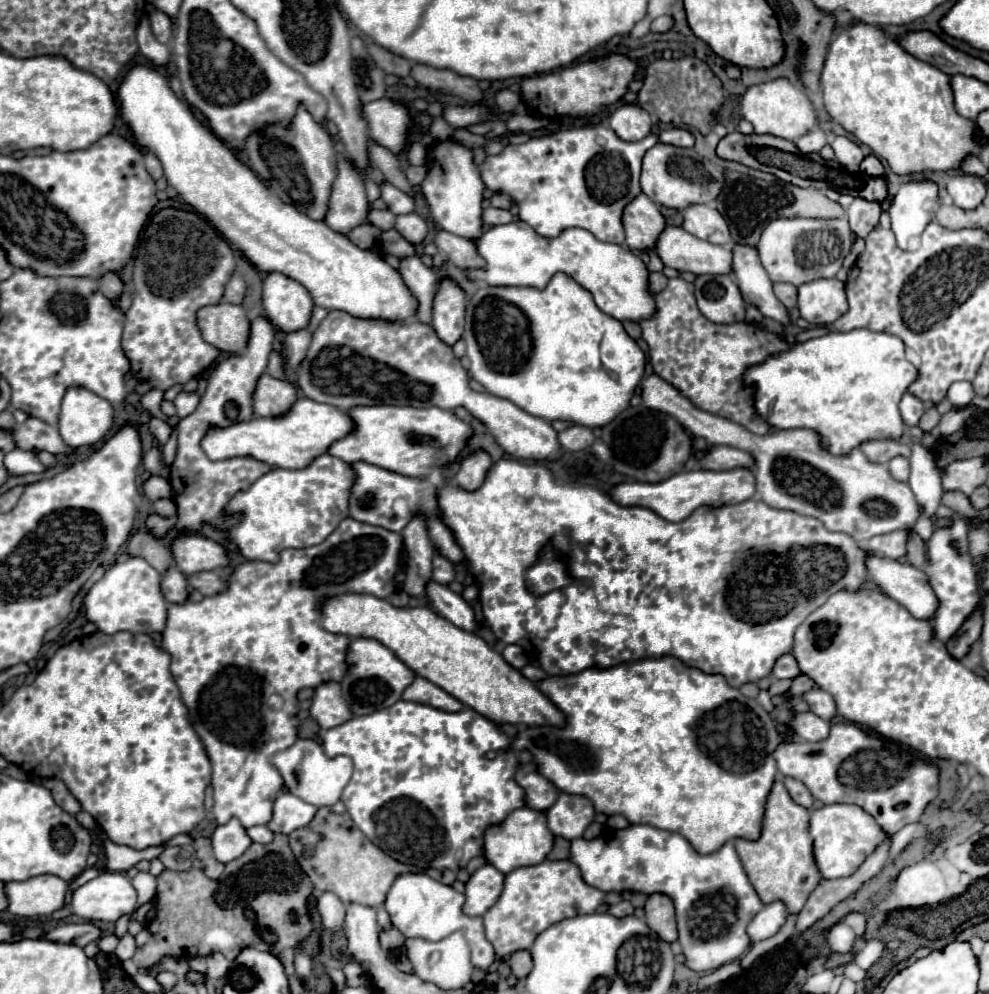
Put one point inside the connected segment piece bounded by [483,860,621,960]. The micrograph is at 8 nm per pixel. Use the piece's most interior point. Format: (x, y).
(535, 897)

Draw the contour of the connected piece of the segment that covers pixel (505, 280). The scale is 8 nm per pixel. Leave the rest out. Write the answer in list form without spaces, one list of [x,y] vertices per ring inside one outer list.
[[[515,220],[515,222],[503,224],[503,226],[491,226],[475,240],[475,246],[477,246],[479,256],[485,260],[485,266],[465,270],[469,280],[481,280],[481,282],[493,284],[493,286],[545,288],[555,272],[565,272],[579,286],[583,286],[585,290],[589,290],[593,294],[593,300],[601,312],[605,312],[617,320],[643,320],[643,318],[653,316],[653,312],[655,312],[655,300],[647,290],[649,272],[647,272],[643,260],[619,244],[609,244],[609,242],[597,240],[591,232],[587,232],[583,228],[567,228],[555,238],[543,238],[523,220]]]

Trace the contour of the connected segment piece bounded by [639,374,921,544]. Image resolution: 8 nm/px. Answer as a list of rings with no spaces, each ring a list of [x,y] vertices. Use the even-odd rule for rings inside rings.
[[[657,374],[645,376],[639,386],[643,406],[671,414],[689,434],[705,438],[707,444],[727,444],[751,452],[757,466],[757,496],[773,508],[817,518],[827,530],[845,532],[859,544],[893,530],[911,530],[921,514],[911,488],[905,482],[895,480],[885,464],[869,462],[859,448],[853,448],[845,456],[833,456],[821,450],[819,438],[813,430],[783,430],[755,436],[731,420],[699,410],[689,398]]]

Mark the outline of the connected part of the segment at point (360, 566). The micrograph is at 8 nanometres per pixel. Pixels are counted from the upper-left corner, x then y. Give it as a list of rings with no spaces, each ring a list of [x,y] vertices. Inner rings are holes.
[[[345,518],[337,526],[337,530],[325,542],[321,542],[317,546],[301,548],[301,550],[285,550],[285,552],[281,552],[281,558],[279,558],[277,564],[259,562],[259,560],[243,562],[231,572],[231,576],[227,580],[227,588],[223,592],[213,594],[213,596],[205,596],[201,602],[189,602],[187,600],[183,604],[169,604],[167,606],[167,624],[165,624],[165,630],[161,632],[161,636],[163,636],[161,650],[171,654],[173,680],[179,686],[181,700],[189,710],[189,722],[193,724],[197,736],[203,740],[207,756],[209,756],[211,766],[213,766],[211,788],[213,788],[213,816],[215,816],[217,824],[225,824],[225,822],[229,822],[229,818],[237,818],[243,824],[243,828],[251,828],[255,824],[267,824],[271,820],[273,800],[277,798],[277,794],[283,788],[283,780],[281,780],[277,768],[271,764],[271,756],[275,752],[283,750],[283,748],[289,748],[297,740],[297,728],[299,728],[297,692],[301,688],[315,688],[317,684],[323,684],[323,682],[339,682],[345,676],[345,668],[347,668],[345,666],[345,652],[347,652],[347,646],[349,646],[349,638],[341,636],[341,634],[331,634],[331,632],[321,628],[321,616],[319,616],[319,604],[317,602],[325,596],[335,596],[335,594],[343,594],[343,592],[359,592],[359,594],[373,594],[377,598],[389,598],[397,588],[395,572],[397,572],[397,566],[399,566],[401,548],[403,548],[403,540],[401,540],[399,534],[389,532],[385,528],[379,528],[379,526],[357,522],[353,518]],[[273,694],[279,694],[283,698],[283,706],[279,710],[273,710],[267,704],[269,696],[273,696]]]

